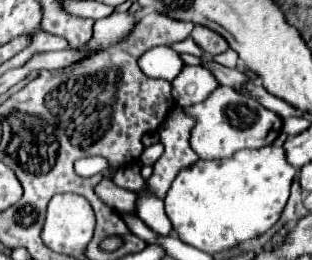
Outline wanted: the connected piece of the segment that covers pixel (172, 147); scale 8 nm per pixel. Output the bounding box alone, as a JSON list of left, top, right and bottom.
[145,105,199,199]

